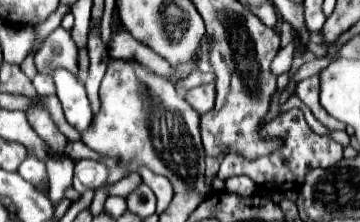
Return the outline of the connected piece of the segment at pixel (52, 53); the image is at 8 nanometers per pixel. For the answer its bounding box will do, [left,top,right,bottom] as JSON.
[34,28,78,74]

